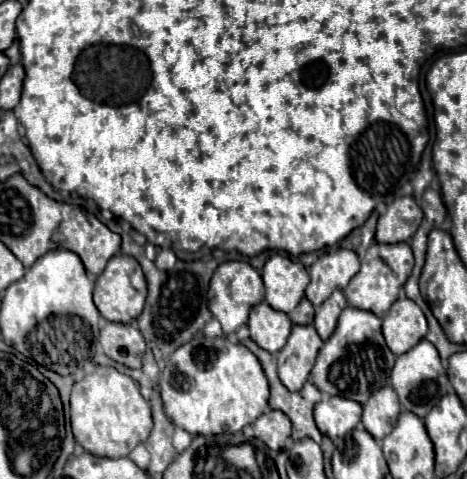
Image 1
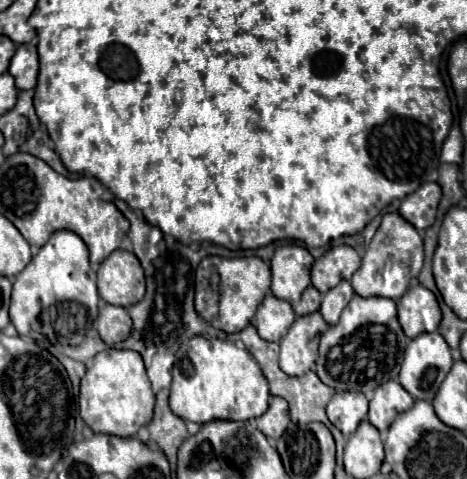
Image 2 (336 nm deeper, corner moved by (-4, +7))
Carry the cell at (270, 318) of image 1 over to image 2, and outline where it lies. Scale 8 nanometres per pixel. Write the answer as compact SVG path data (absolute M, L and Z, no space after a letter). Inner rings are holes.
M268 295L256 313L256 329L266 341L280 341L294 323L296 313L288 301Z

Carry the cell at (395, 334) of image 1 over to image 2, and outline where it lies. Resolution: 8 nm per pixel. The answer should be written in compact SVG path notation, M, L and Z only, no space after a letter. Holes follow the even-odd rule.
M424 285L410 287L396 305L398 305L398 319L406 337L414 339L420 333L438 329L442 313L434 293Z

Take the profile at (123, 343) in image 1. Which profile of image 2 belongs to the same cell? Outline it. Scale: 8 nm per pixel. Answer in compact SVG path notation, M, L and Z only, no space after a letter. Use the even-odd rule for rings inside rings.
M104 305L98 315L98 333L104 343L116 345L130 337L132 333L132 319L124 307L116 305Z

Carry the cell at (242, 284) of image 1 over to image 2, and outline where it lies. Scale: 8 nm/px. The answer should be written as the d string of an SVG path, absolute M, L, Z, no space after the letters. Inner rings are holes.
M206 257L196 269L196 311L212 327L226 333L244 329L256 315L266 291L270 289L270 267L258 257Z

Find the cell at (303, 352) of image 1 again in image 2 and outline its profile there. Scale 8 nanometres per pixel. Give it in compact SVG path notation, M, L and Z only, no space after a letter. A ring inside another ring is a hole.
M320 313L296 317L290 331L280 341L280 369L290 377L300 377L310 371L318 357L320 335L328 323Z

